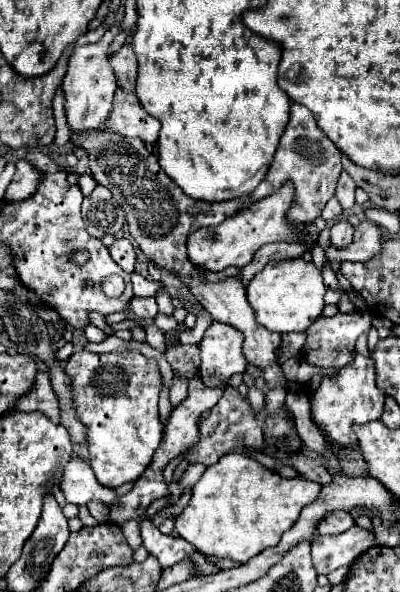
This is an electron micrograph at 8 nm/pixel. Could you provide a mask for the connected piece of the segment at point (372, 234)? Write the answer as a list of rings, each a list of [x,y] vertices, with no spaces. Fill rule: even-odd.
[[[365,220],[355,228],[355,240],[345,250],[329,250],[329,260],[351,260],[351,262],[369,262],[373,256],[381,252],[383,232],[377,224]]]

